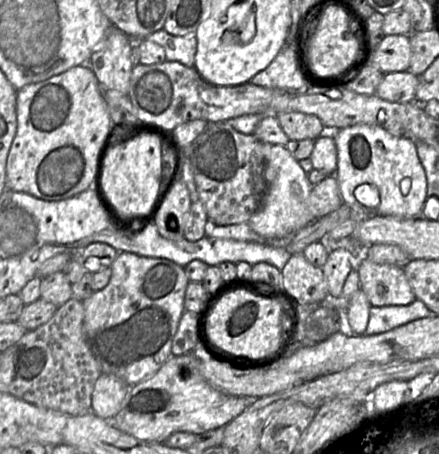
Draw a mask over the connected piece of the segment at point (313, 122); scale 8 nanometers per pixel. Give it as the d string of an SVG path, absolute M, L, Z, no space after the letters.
M301 112L275 113L276 118L289 140L316 140L321 136L324 126L312 114Z

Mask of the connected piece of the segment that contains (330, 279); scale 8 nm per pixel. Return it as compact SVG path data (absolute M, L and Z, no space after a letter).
M336 249L329 253L322 271L327 281L329 296L339 297L347 276L352 270L353 254L346 249Z

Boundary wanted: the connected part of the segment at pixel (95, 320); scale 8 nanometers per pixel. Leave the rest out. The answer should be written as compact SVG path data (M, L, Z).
M118 252L111 269L108 284L82 301L83 337L101 373L115 375L130 387L152 376L172 356L172 340L185 311L184 297L189 279L184 267L171 260L130 252Z

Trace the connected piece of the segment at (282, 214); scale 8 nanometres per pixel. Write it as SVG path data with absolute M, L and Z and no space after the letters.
M263 143L263 154L267 190L262 205L250 217L247 224L261 236L281 238L296 233L312 222L312 214L308 210L308 198L315 185L310 183L307 173L285 146Z

